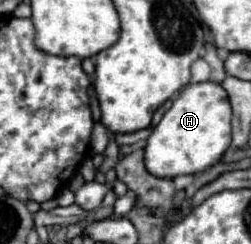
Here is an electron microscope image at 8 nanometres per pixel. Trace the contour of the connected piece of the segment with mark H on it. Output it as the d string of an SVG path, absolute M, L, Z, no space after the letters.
M187 84L153 128L145 146L145 166L153 176L175 178L197 174L217 164L231 144L231 104L221 84Z

